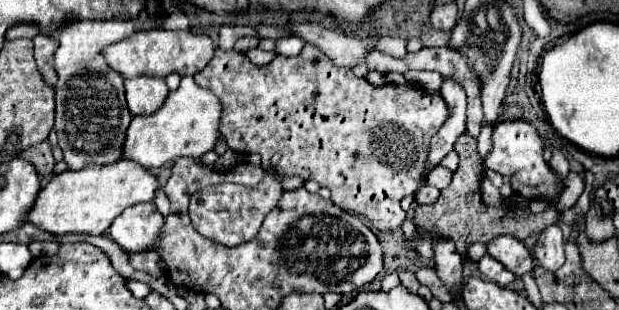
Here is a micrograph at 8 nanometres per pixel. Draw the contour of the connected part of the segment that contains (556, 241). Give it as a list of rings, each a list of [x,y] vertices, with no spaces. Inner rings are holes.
[[[549,225],[537,239],[535,245],[535,259],[537,265],[545,271],[557,271],[565,263],[563,255],[563,235],[559,225]]]

